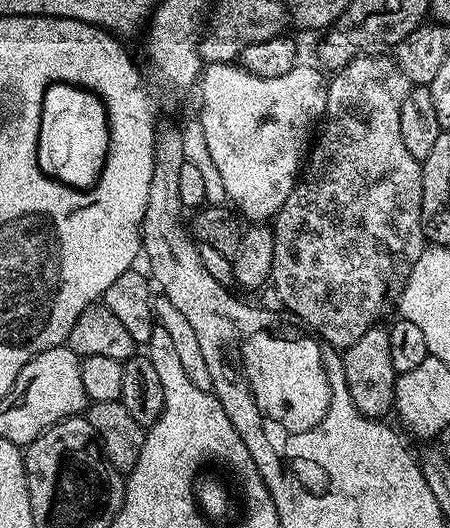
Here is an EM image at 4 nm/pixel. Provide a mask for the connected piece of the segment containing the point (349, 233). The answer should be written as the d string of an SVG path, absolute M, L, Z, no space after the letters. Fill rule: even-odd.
M369 52L350 60L350 64L335 71L331 77L328 82L326 112L322 129L319 131L320 139L318 139L318 134L307 155L306 165L303 167L295 188L292 189L286 204L282 204L282 208L276 213L274 219L274 264L270 282L273 287L276 285L276 294L280 297L281 302L279 305L287 313L303 323L321 342L337 348L347 348L354 344L354 340L362 340L362 336L366 336L366 332L381 321L380 317L391 306L393 309L394 303L404 291L404 285L408 283L413 264L425 252L426 239L424 237L424 217L422 216L424 172L421 163L416 162L414 156L410 156L410 152L406 152L406 144L402 144L402 128L398 125L398 116L402 116L402 100L406 100L413 85L402 72L402 68L398 68L395 57L385 56L380 52Z

